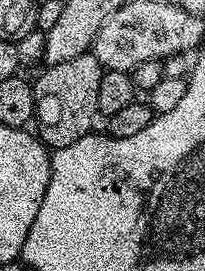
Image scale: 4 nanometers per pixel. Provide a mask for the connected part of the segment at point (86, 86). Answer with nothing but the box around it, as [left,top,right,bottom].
[33,51,105,151]

